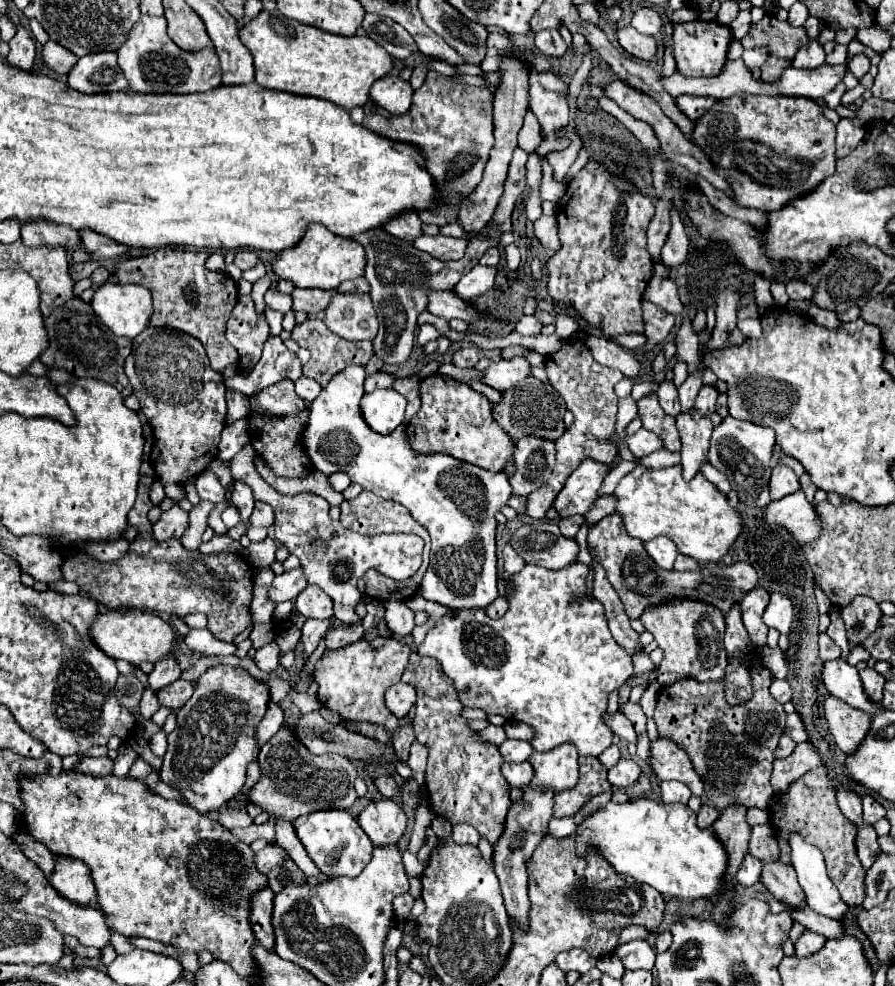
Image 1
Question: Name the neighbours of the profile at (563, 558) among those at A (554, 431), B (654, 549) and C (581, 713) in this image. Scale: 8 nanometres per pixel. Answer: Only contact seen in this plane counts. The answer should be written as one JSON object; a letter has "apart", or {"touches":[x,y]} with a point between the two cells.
{"A":"apart","B":"apart","C":{"touches":[549,568]}}

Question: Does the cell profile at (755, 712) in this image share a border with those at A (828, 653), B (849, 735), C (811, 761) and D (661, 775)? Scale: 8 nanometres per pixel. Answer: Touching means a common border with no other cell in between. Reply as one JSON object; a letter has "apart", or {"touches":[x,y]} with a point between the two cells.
{"A":"apart","B":"apart","C":{"touches":[770,777]},"D":{"touches":[689,759]}}

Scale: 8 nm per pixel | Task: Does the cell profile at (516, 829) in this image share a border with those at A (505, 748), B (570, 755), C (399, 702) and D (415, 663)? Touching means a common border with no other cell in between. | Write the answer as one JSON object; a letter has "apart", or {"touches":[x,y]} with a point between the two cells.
{"A":"apart","B":{"touches":[543,786]},"C":"apart","D":{"touches":[502,823]}}

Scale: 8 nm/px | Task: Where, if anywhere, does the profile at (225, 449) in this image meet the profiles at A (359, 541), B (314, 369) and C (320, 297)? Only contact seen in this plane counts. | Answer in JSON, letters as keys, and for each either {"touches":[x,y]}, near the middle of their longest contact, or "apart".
{"A":{"touches":[237,452]},"B":"apart","C":"apart"}

